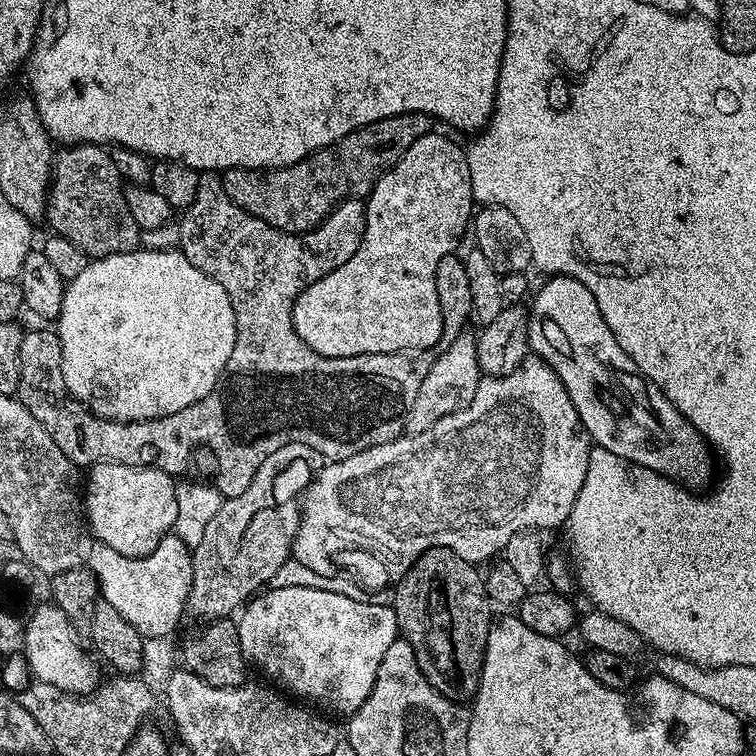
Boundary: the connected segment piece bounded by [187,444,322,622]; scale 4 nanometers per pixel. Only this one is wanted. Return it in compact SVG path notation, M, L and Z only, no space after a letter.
M287 444L282 446L282 450L274 450L274 454L270 454L270 458L262 462L262 466L258 466L254 482L250 482L250 486L246 486L240 496L225 499L218 514L214 514L210 526L206 526L202 542L198 542L198 546L192 549L192 585L187 607L191 615L193 612L194 615L201 616L201 621L204 622L231 617L241 605L275 581L272 579L279 574L280 567L292 556L292 543L300 529L302 497L321 467L322 457L313 448Z

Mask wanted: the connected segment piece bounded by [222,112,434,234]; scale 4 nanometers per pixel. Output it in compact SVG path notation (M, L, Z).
M424 112L382 118L285 168L227 168L222 174L224 189L230 202L270 226L297 234L312 232L343 200L367 197L380 175L433 128L433 117Z

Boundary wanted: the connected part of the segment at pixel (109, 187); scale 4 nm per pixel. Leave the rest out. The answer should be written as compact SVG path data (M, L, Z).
M98 144L61 147L55 153L48 186L46 223L55 235L72 240L90 258L137 251L141 247L142 229L134 222L130 206L126 206L125 187L107 147Z

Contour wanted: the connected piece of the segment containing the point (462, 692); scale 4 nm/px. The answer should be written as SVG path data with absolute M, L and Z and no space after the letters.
M436 550L414 561L411 570L400 577L399 584L394 588L399 635L410 642L410 646L414 646L418 666L422 674L426 674L430 686L434 686L434 690L438 690L446 698L457 702L471 701L476 695L480 685L480 671L484 665L484 651L488 645L488 632L494 623L491 612L493 609L484 590L484 576L480 571L477 565L455 556L450 550Z

